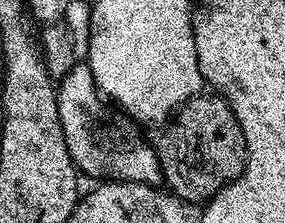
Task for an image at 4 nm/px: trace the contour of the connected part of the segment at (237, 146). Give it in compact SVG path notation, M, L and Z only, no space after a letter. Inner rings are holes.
M199 93L177 108L176 114L165 124L166 132L156 142L165 186L176 197L199 205L213 199L220 188L237 179L246 168L244 133L232 109L221 95L206 94Z

